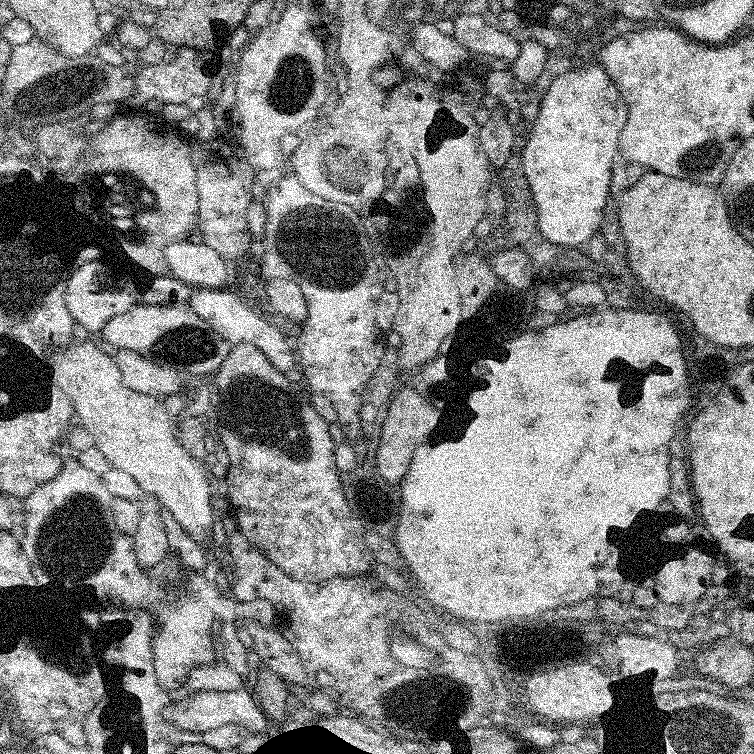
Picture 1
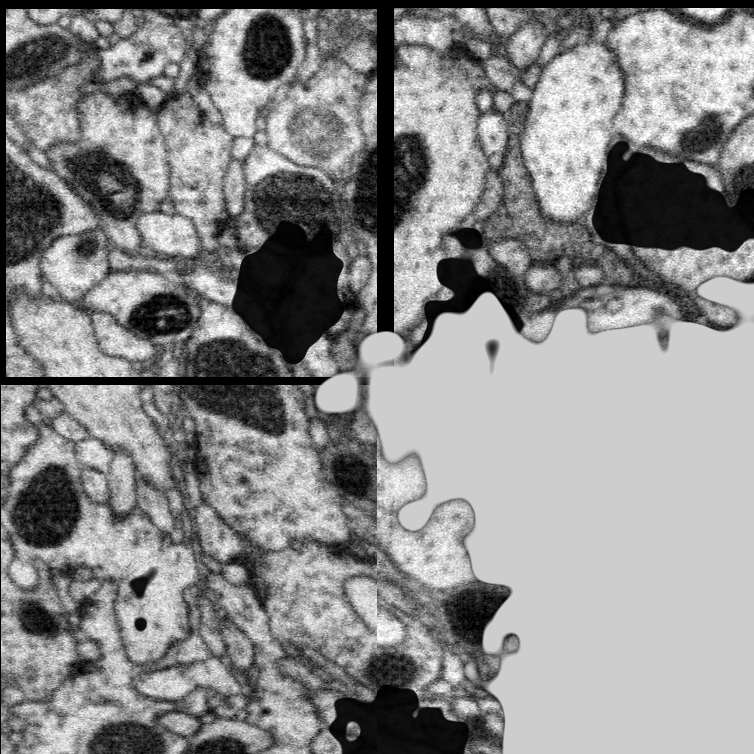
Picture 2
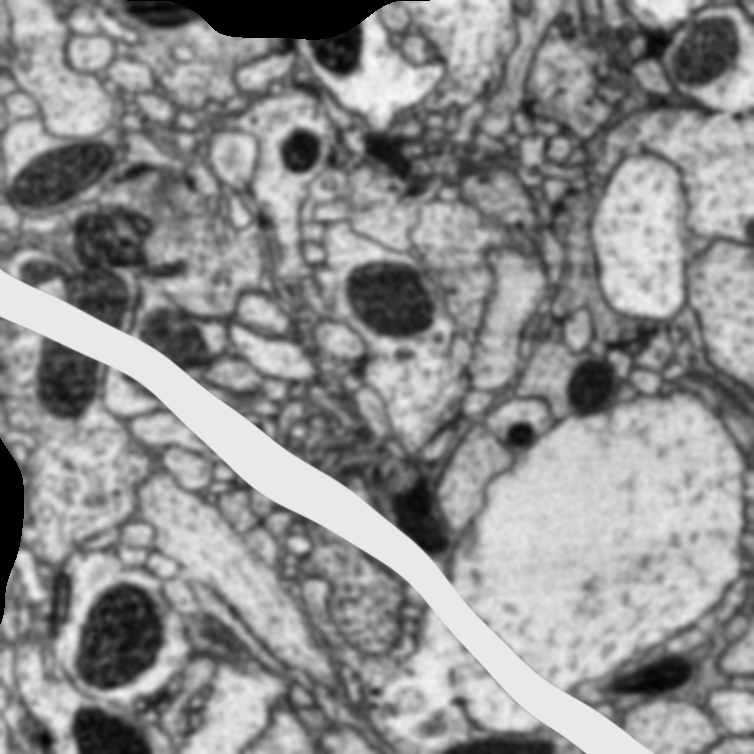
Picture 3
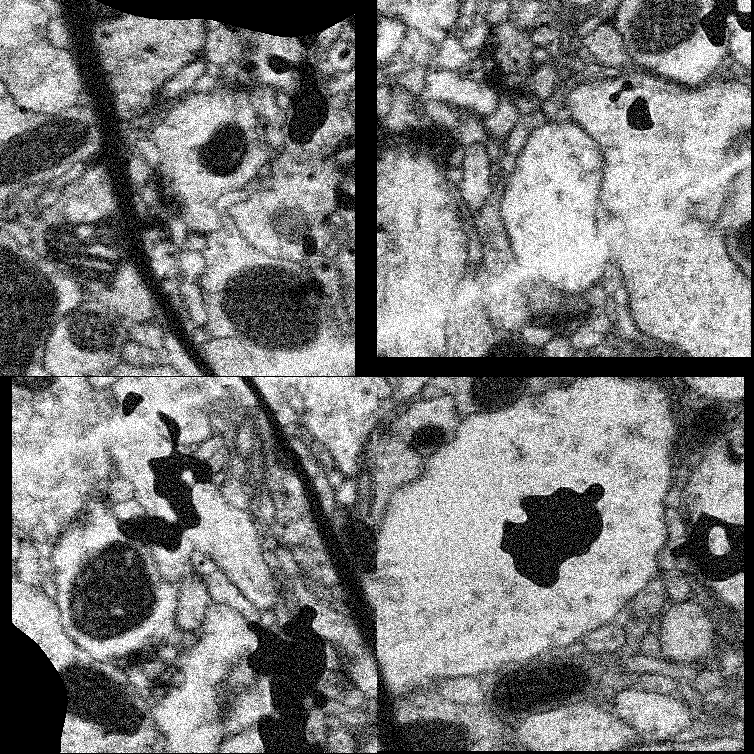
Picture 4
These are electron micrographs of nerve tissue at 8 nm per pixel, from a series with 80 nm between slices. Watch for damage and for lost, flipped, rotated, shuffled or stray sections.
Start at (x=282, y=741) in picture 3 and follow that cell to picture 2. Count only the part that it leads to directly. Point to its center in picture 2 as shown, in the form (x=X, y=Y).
(x=171, y=684)

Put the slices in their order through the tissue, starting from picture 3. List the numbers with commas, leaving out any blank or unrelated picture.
3, 4, 1, 2

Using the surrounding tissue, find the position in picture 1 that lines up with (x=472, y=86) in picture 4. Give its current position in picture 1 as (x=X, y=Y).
(x=500, y=38)

